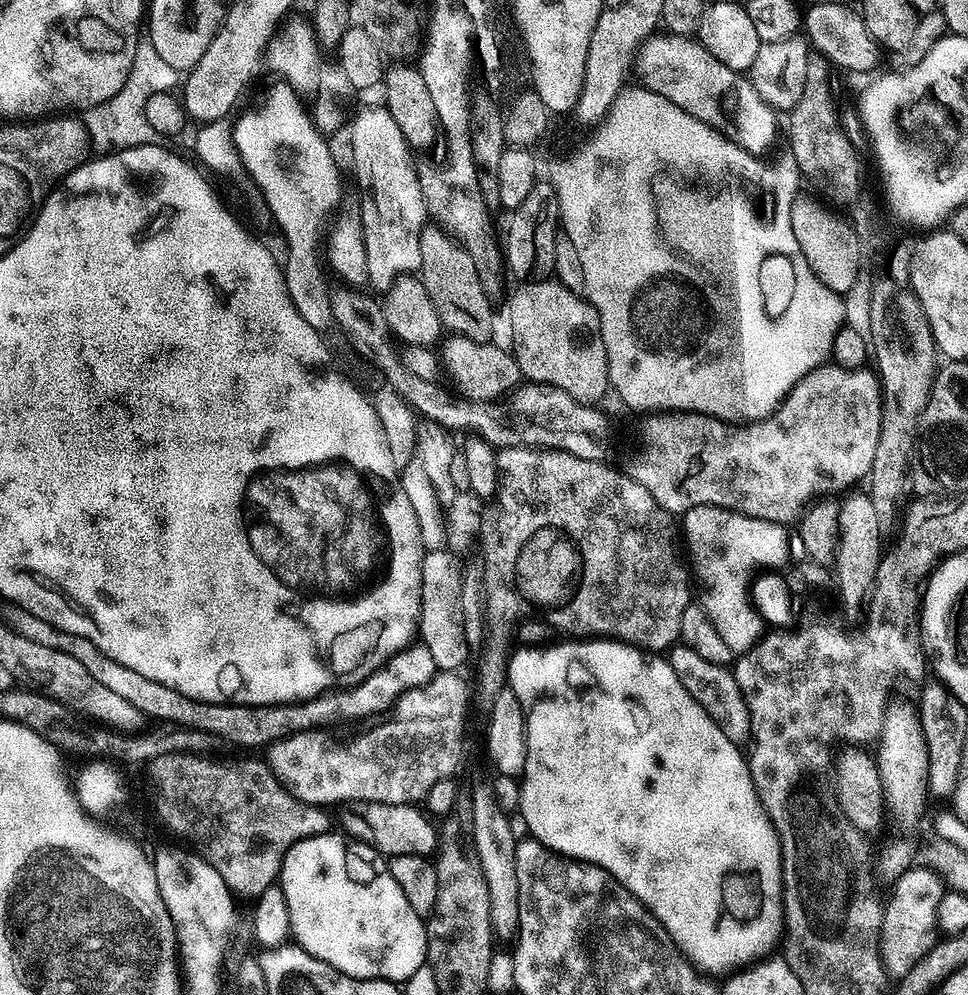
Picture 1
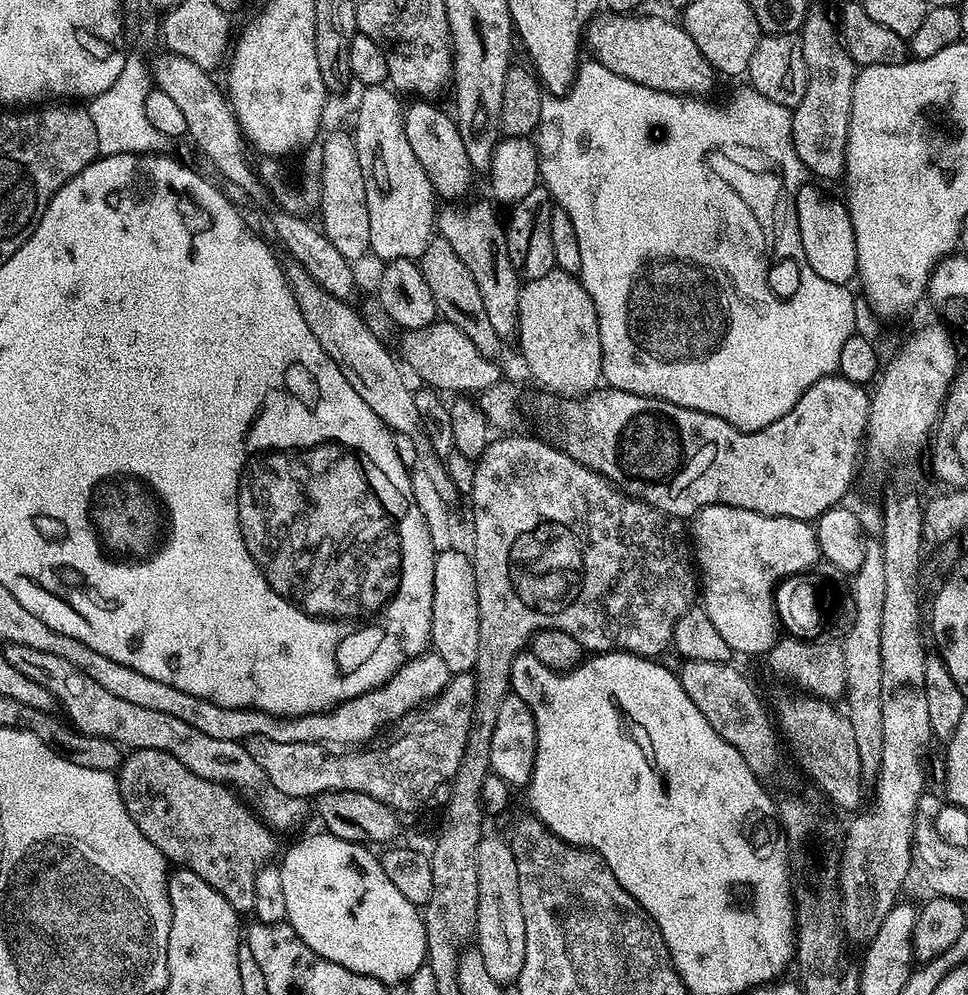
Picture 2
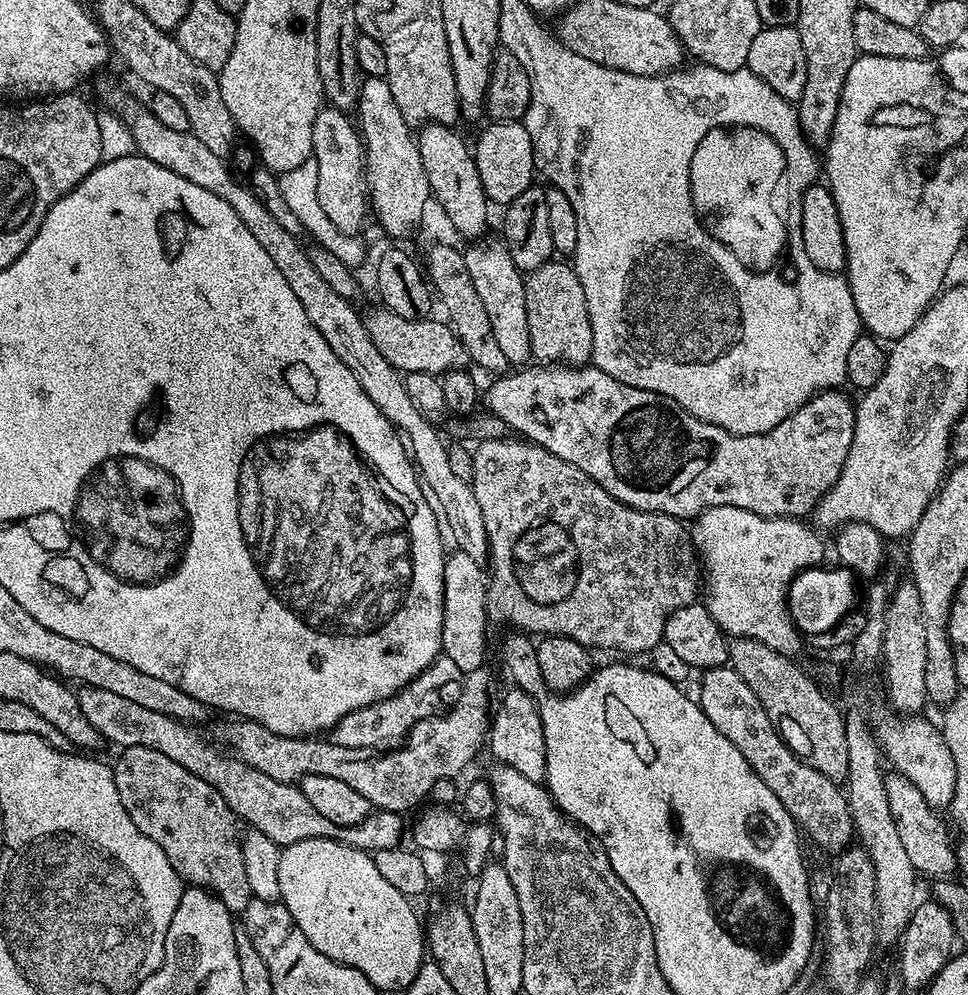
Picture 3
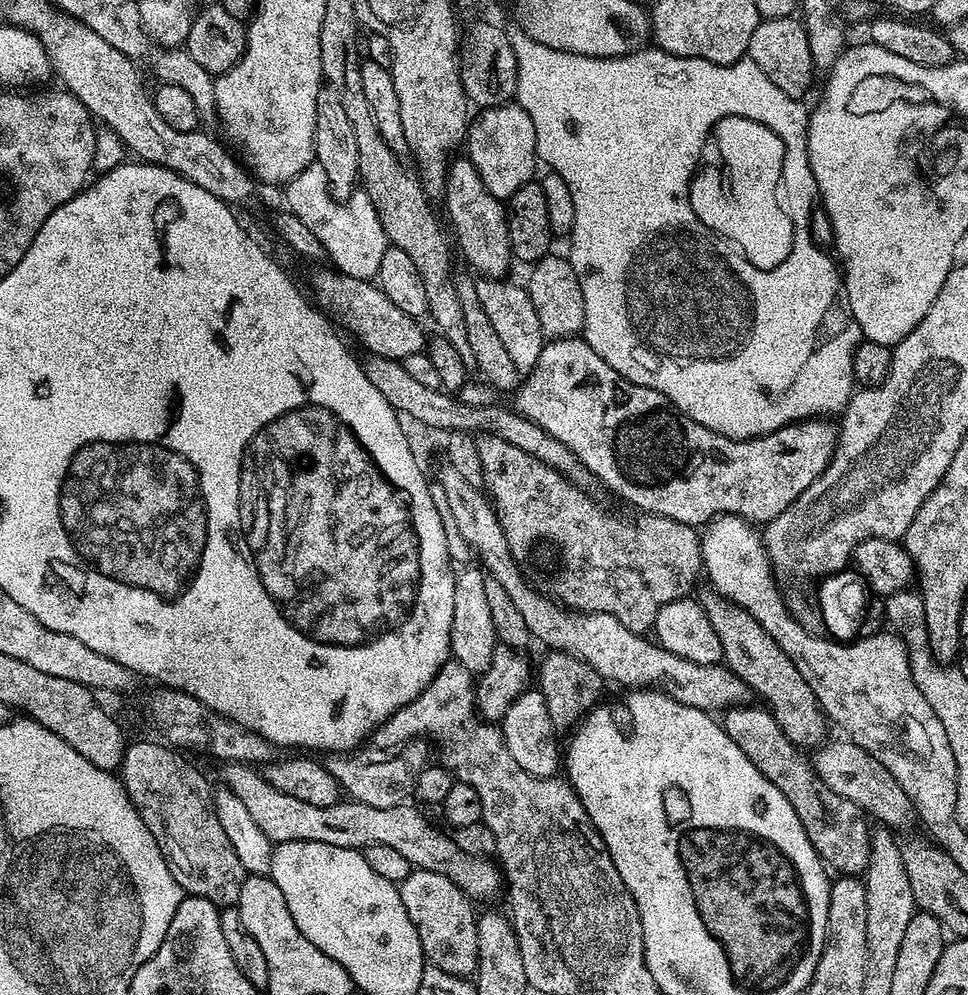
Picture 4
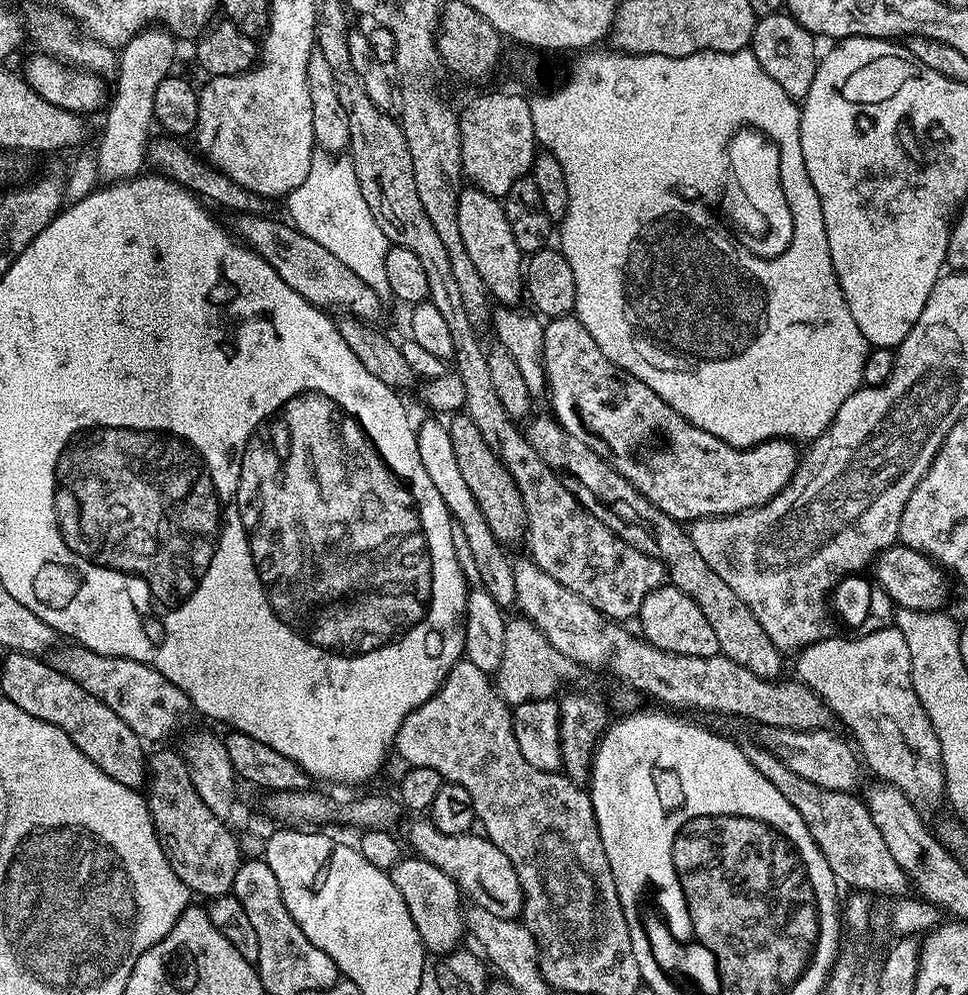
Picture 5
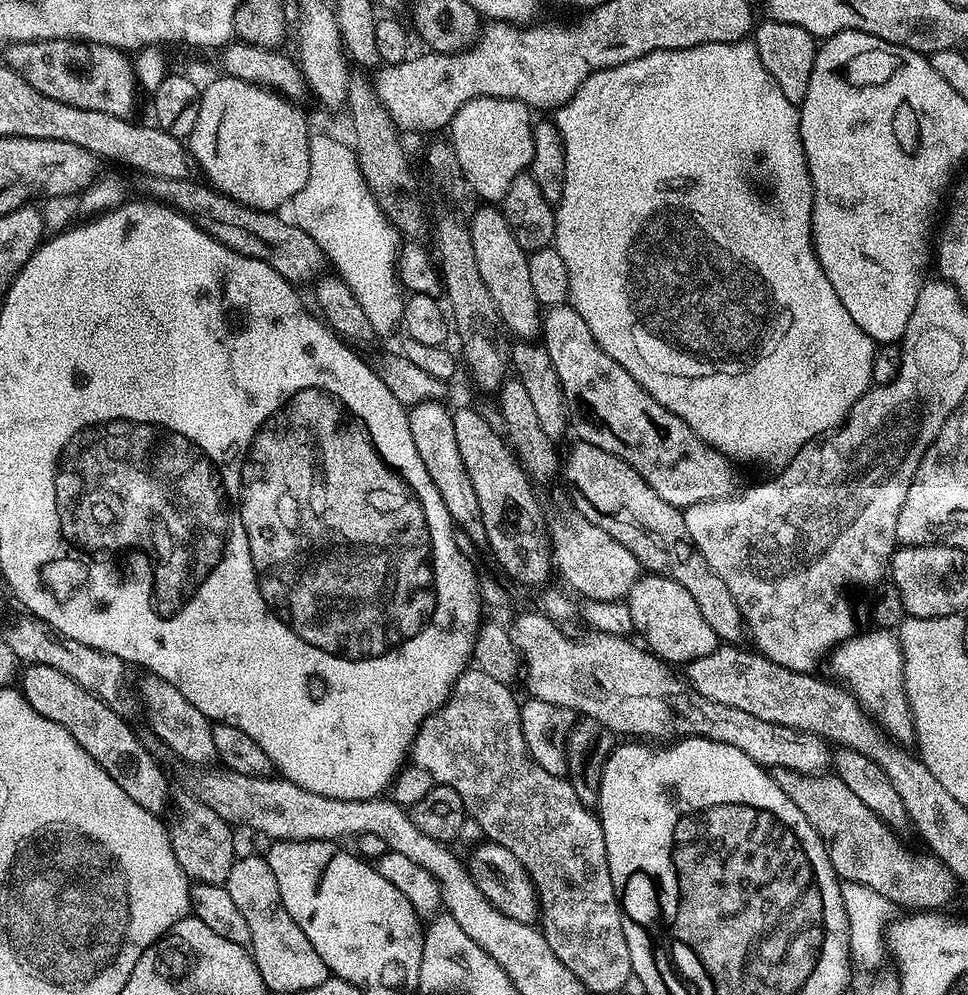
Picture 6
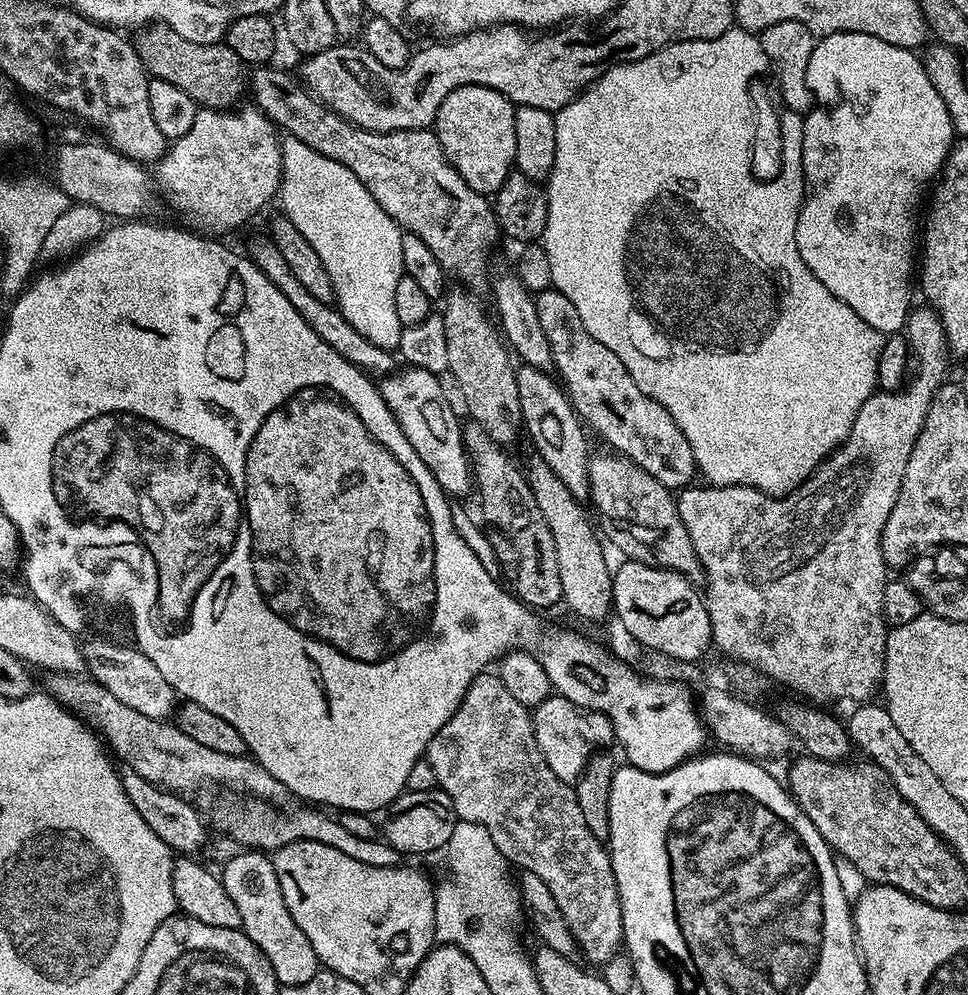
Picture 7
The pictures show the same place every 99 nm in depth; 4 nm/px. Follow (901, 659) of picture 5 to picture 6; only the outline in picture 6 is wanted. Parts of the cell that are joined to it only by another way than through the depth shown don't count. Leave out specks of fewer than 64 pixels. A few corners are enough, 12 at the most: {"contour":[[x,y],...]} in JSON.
{"contour":[[853,635],[831,653],[848,691],[889,733],[911,727],[900,641]]}

